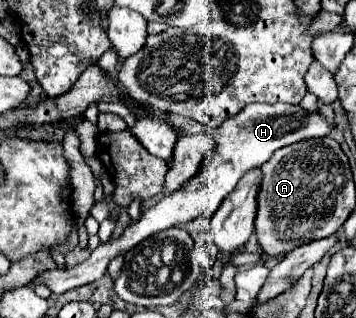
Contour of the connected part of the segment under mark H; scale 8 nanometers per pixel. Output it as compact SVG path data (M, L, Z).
M249 103L235 117L225 119L219 127L211 129L211 137L217 143L215 151L209 157L205 157L201 169L179 191L175 191L175 195L167 195L155 207L143 211L141 219L135 225L129 225L119 239L101 243L87 261L75 267L41 271L33 279L33 285L47 285L53 293L65 293L69 289L101 279L105 275L105 267L115 255L129 251L131 247L139 245L143 239L155 235L157 231L183 225L201 215L211 219L211 215L215 215L215 211L219 209L219 203L235 189L239 175L243 175L243 171L249 171L251 167L261 167L277 149L303 141L303 139L325 137L325 135L329 135L329 125L323 115L307 113L299 105L289 105L289 103L275 103L275 105Z

